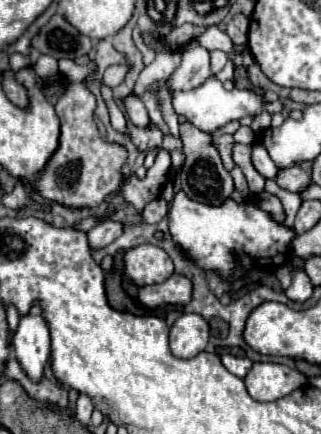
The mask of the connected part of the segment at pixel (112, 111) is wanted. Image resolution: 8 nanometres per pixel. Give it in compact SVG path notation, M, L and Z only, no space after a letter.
M102 84L102 98L104 98L104 102L106 102L112 128L114 128L116 132L120 132L120 134L122 134L122 132L126 134L126 130L128 130L128 128L126 128L126 118L124 118L122 110L116 108L116 102L114 102L114 98L112 98L112 90L110 90L108 86L104 86L104 84Z

